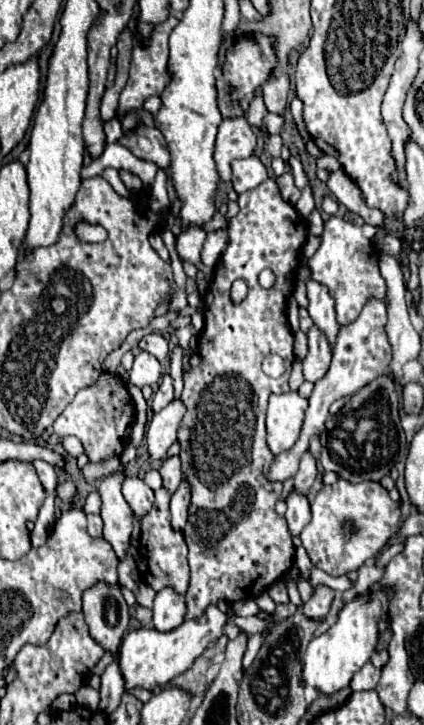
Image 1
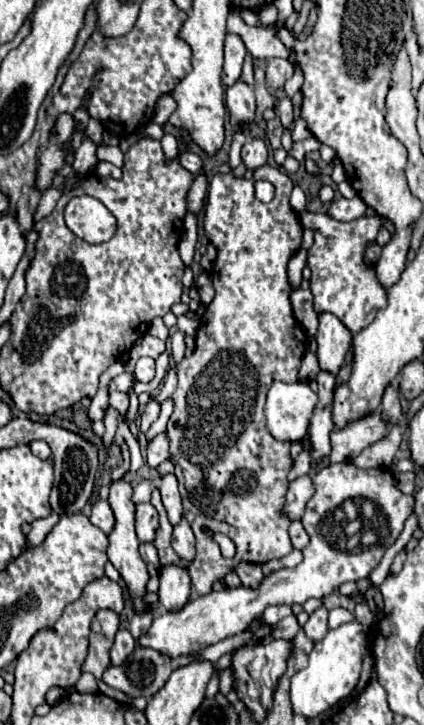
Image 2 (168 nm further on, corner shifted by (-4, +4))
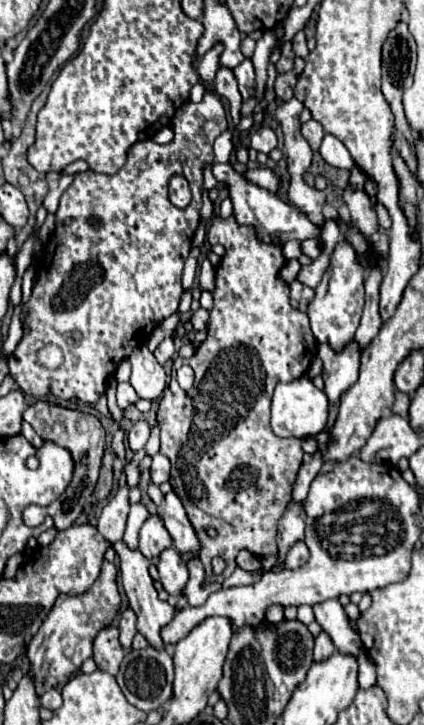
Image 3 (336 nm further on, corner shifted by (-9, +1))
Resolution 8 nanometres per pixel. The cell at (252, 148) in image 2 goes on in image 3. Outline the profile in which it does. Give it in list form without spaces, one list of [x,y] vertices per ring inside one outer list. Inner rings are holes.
[[[259,128],[257,132],[253,132],[253,136],[251,136],[251,148],[255,148],[257,152],[269,154],[275,146],[277,146],[275,130],[271,130],[271,128]]]

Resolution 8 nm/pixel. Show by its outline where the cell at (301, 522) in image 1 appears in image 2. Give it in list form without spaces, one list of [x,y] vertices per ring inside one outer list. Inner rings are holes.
[[[292,521],[292,525],[290,525],[290,539],[292,539],[292,545],[296,549],[304,549],[308,545],[310,537],[308,537],[302,521]]]

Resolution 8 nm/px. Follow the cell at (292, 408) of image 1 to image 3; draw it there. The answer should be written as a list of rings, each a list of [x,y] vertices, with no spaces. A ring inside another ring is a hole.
[[[301,376],[287,384],[277,384],[273,394],[273,406],[271,406],[271,428],[277,436],[283,436],[283,438],[317,436],[325,428],[327,408],[329,408],[327,396],[307,376]]]

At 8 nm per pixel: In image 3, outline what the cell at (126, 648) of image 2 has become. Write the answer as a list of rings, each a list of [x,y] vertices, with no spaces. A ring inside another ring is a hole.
[[[125,608],[125,610],[121,612],[121,620],[119,620],[119,634],[121,634],[119,640],[121,640],[121,646],[123,646],[125,650],[131,648],[131,640],[133,640],[133,636],[137,634],[135,622],[137,622],[135,612],[133,612],[131,608]]]

